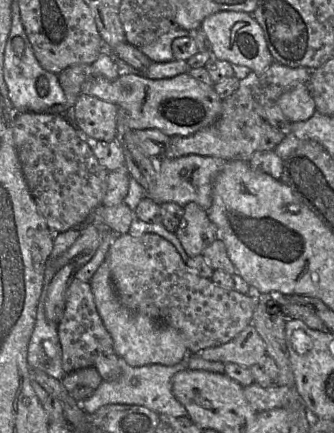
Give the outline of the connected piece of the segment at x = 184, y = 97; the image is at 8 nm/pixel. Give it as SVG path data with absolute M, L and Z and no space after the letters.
M187 73L159 80L136 74L119 75L115 80L94 75L82 84L81 94L97 97L126 110L132 130L159 130L168 137L189 136L211 126L220 116L223 101L213 87L198 82Z

